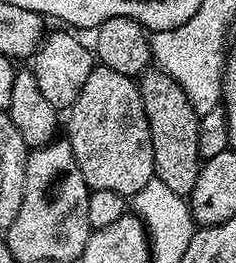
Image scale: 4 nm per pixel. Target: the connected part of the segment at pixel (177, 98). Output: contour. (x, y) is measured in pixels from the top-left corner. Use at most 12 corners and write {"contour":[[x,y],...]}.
{"contour":[[162,69],[141,74],[153,176],[188,198],[201,118]]}

